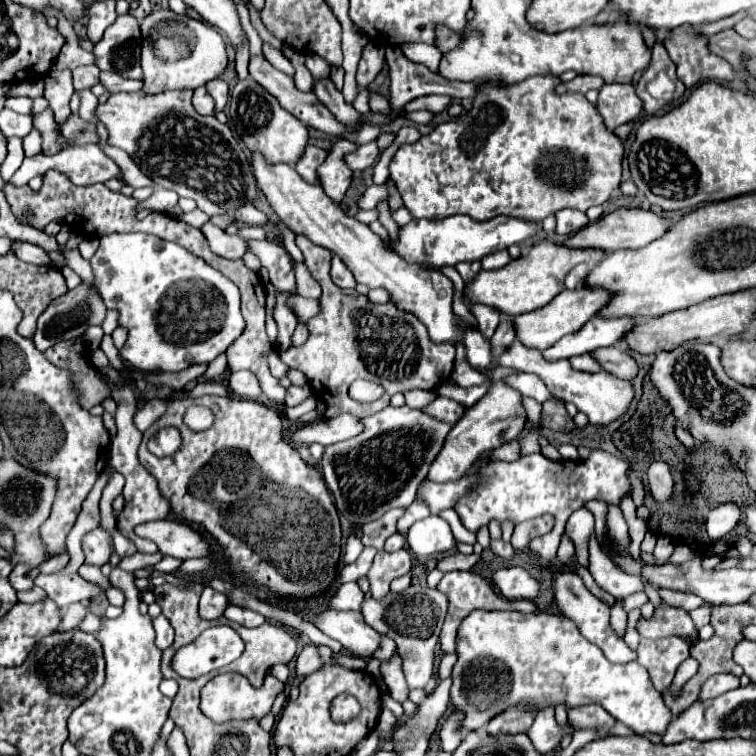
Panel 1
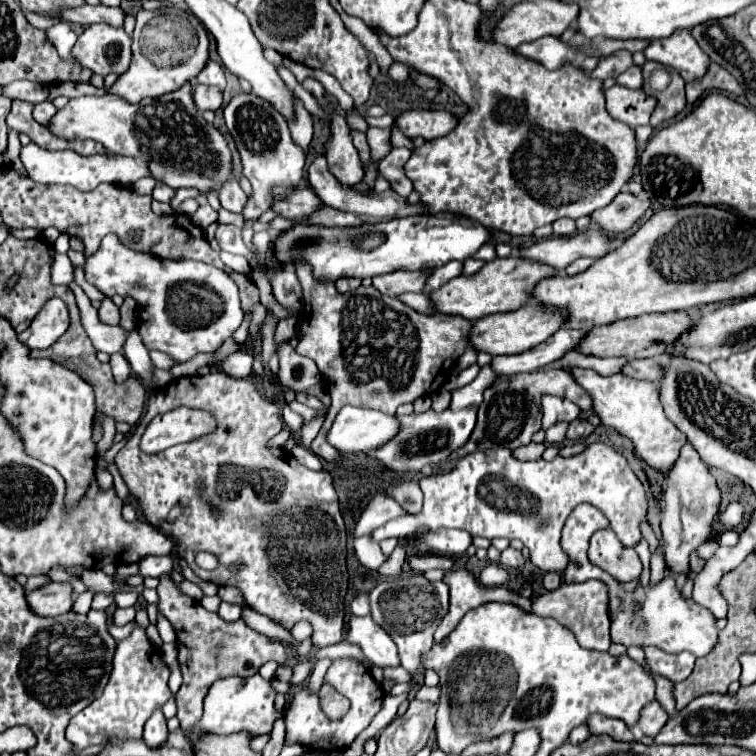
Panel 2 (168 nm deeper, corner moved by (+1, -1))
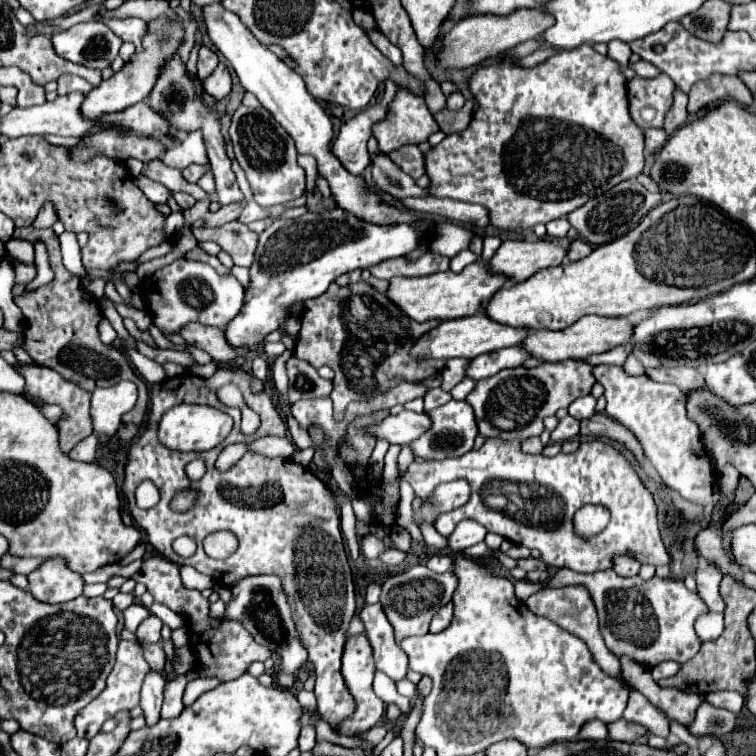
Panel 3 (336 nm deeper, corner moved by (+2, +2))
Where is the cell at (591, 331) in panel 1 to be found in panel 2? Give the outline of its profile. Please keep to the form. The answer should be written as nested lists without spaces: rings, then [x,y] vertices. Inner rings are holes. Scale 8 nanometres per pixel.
[[[561,328],[557,330],[549,340],[543,344],[515,356],[493,356],[491,366],[497,374],[519,374],[519,372],[533,372],[537,368],[543,368],[559,358],[563,358],[567,352],[577,350],[577,346],[583,342],[583,332]]]

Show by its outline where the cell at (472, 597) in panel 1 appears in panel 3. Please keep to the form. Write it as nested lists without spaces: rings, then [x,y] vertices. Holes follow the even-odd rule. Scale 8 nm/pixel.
[[[448,605],[446,611],[438,611],[434,615],[434,619],[430,621],[430,633],[440,633],[450,625],[450,621],[452,621],[452,605]]]

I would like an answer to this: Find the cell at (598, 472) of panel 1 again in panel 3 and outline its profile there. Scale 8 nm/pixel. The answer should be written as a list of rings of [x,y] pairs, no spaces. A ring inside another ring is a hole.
[[[484,441],[480,449],[472,449],[458,459],[414,461],[404,473],[404,481],[422,497],[428,497],[438,483],[456,479],[470,483],[472,497],[466,505],[436,519],[434,527],[444,537],[462,519],[474,519],[490,533],[498,533],[516,545],[538,549],[552,569],[568,567],[580,573],[594,573],[610,569],[612,559],[618,555],[632,555],[642,565],[670,565],[670,555],[658,533],[656,503],[650,491],[622,453],[602,441],[582,443],[576,453],[558,453],[556,457],[528,455],[520,449],[520,441]],[[586,503],[604,505],[612,513],[606,529],[592,537],[578,535],[572,521],[574,513]]]

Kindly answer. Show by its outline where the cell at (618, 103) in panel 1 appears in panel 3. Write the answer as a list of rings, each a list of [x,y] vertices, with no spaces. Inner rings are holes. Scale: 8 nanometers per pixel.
[[[664,73],[654,79],[634,77],[628,83],[630,115],[640,129],[662,127],[664,117],[672,105],[676,85]]]

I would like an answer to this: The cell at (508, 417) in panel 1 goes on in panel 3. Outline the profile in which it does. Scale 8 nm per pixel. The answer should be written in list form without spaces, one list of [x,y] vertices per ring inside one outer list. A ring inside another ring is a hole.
[[[566,359],[562,363],[542,363],[538,367],[518,367],[482,379],[470,391],[466,401],[472,405],[478,431],[482,437],[500,439],[528,439],[544,431],[544,419],[554,415],[560,407],[568,407],[574,399],[590,393],[596,383],[592,365],[582,359]]]

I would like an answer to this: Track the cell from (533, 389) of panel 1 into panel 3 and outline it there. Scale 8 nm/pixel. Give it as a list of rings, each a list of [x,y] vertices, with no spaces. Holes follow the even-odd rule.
[[[586,395],[586,397],[582,397],[582,399],[572,401],[570,407],[568,407],[568,413],[570,413],[574,419],[582,421],[582,419],[590,419],[590,417],[596,413],[594,407],[596,407],[596,399],[594,399],[592,395]]]

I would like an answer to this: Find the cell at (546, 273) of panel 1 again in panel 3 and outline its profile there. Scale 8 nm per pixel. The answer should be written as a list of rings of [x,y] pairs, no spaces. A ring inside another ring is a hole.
[[[472,263],[460,273],[444,271],[444,273],[432,273],[424,277],[394,277],[390,279],[390,285],[386,289],[386,297],[398,305],[410,319],[422,323],[432,319],[458,319],[466,315],[474,315],[478,311],[484,311],[490,297],[506,283],[508,279],[502,275],[492,275],[486,265]]]

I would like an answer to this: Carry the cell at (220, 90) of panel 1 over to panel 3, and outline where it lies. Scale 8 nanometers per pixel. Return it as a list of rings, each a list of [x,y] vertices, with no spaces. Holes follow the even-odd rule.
[[[200,47],[200,53],[198,53],[198,63],[196,63],[196,69],[198,69],[198,77],[200,79],[206,79],[218,65],[218,57],[212,49],[208,47]]]

